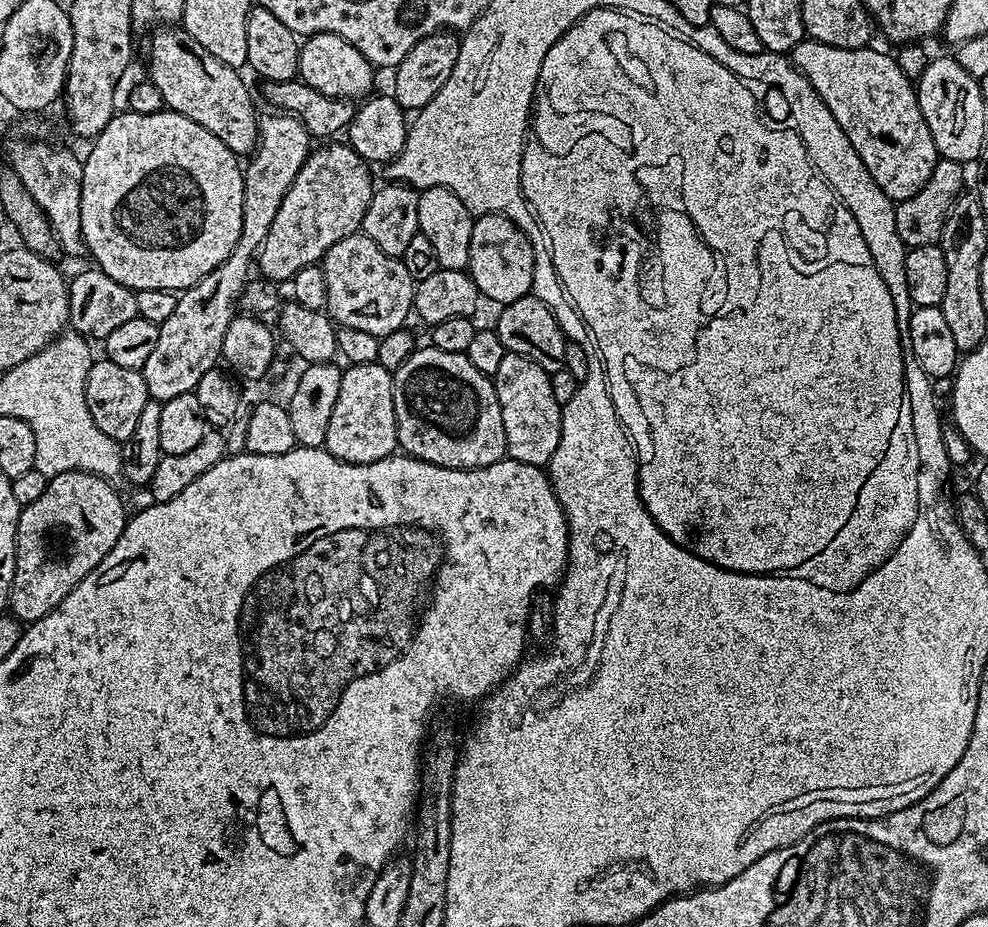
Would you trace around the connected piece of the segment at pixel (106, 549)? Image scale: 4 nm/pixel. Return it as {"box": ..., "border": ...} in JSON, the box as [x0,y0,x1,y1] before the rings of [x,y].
{"box":[8,472,126,622],"border":[[[67,472],[49,479],[46,490],[34,502],[23,505],[20,509],[18,526],[16,527],[16,561],[14,562],[14,578],[8,595],[8,608],[11,615],[21,622],[31,622],[50,614],[110,554],[110,550],[124,533],[126,515],[124,504],[113,485],[100,476],[89,472]]]}

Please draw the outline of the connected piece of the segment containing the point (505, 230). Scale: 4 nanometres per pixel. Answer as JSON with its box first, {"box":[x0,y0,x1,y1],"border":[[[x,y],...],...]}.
{"box":[466,212,534,306],"border":[[[485,212],[472,221],[470,258],[466,269],[485,301],[493,300],[496,306],[518,302],[529,295],[534,278],[534,250],[528,236],[513,220],[499,212]]]}

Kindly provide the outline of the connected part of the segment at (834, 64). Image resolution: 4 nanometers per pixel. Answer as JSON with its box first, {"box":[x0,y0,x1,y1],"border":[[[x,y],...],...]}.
{"box":[790,39,938,202],"border":[[[805,39],[794,46],[790,59],[796,69],[810,82],[810,86],[826,102],[830,114],[838,118],[838,126],[846,130],[846,138],[850,138],[850,146],[858,150],[858,158],[866,162],[866,170],[882,186],[882,190],[893,202],[899,202],[918,194],[922,186],[926,186],[926,178],[934,170],[938,153],[934,146],[934,138],[930,134],[930,126],[926,126],[926,118],[922,118],[922,110],[918,106],[918,98],[913,81],[898,70],[895,59],[884,52],[875,52],[875,47],[839,48],[819,44],[817,40]]]}

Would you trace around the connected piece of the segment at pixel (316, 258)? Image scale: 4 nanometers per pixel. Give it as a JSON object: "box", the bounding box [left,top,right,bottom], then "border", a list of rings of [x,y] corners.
{"box":[258,142,374,282],"border":[[[328,142],[325,148],[309,151],[302,170],[298,170],[298,178],[286,190],[286,198],[282,198],[282,206],[278,206],[278,214],[274,214],[274,226],[270,226],[270,234],[266,234],[264,244],[258,253],[258,272],[265,280],[288,282],[303,267],[319,265],[324,255],[338,242],[347,236],[357,235],[361,231],[366,214],[366,206],[370,206],[370,198],[374,191],[369,165],[346,142]]]}

